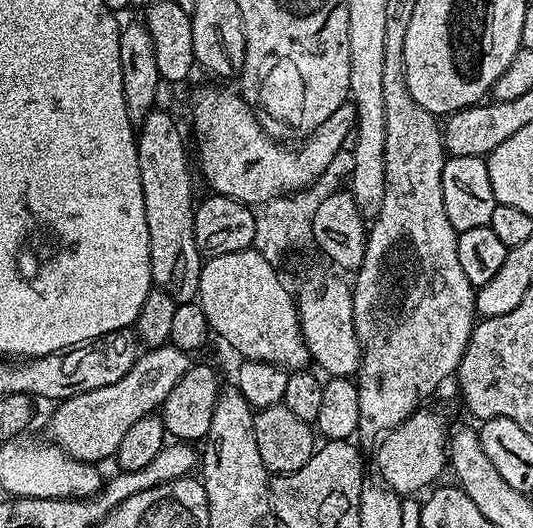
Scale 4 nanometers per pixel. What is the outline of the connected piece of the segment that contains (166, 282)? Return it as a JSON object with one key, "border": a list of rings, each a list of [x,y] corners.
{"border":[[[155,108],[139,124],[137,134],[137,155],[143,180],[143,208],[147,212],[147,236],[151,248],[151,268],[154,287],[165,290],[178,304],[192,302],[199,292],[199,280],[203,256],[195,244],[195,197],[193,198],[193,180],[189,176],[191,154],[185,151],[185,138],[177,127],[177,122],[162,108]]]}

